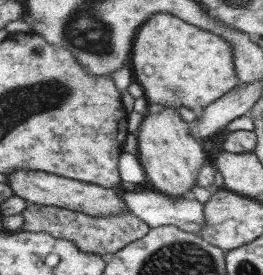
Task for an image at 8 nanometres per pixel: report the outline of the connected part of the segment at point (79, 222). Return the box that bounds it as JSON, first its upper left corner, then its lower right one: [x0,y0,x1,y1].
[19,203,149,258]

